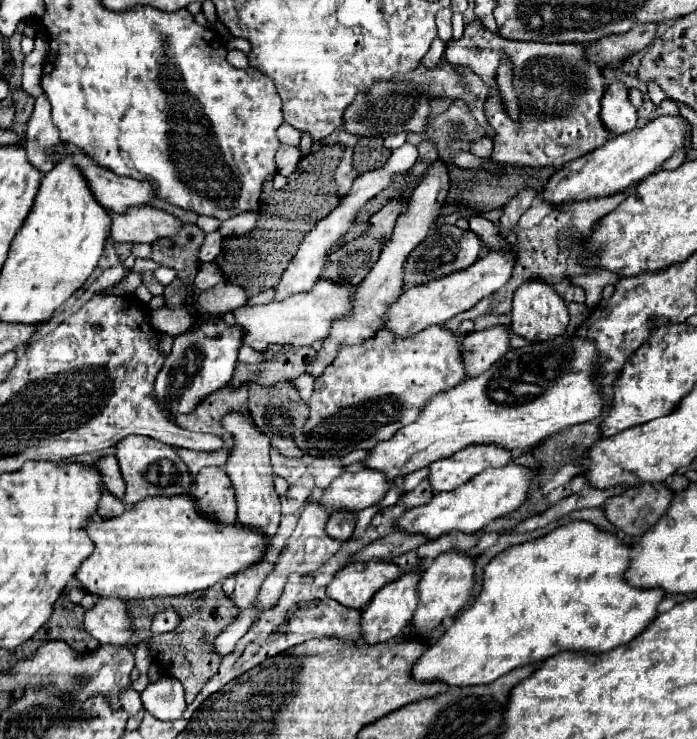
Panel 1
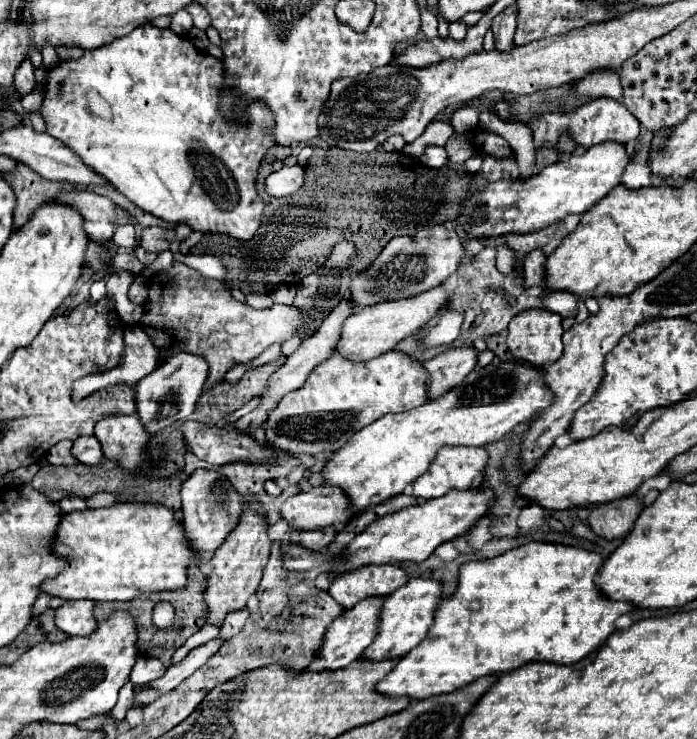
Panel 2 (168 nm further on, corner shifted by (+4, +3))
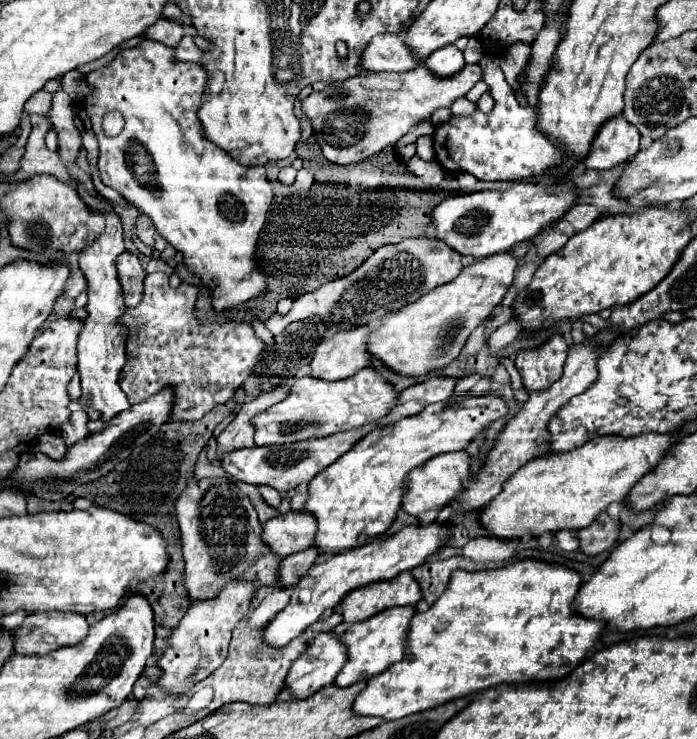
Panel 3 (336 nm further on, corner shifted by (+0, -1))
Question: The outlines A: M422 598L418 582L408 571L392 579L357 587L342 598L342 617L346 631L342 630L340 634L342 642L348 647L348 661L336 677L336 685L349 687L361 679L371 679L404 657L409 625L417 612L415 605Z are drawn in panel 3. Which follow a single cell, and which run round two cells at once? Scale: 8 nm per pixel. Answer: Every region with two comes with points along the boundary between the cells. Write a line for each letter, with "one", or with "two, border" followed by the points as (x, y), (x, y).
A: two, border (414, 606), (398, 605), (384, 608), (364, 620), (346, 625)

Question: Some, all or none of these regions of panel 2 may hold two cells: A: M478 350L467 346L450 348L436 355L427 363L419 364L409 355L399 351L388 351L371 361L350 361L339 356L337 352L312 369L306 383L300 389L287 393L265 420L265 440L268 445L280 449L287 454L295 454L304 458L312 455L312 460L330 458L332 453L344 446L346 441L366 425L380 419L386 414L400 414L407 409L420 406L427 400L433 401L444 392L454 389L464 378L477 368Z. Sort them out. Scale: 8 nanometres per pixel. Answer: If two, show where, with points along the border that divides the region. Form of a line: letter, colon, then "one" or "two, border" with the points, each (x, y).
A: two, border (423, 364), (424, 382), (427, 399)

